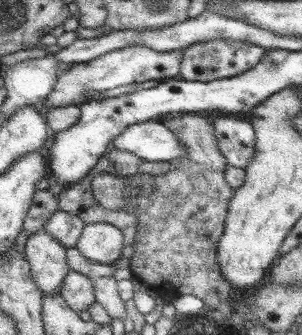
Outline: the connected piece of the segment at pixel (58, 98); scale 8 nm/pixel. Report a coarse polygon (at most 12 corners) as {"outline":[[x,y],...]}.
{"outline":[[134,44],[61,71],[44,105],[178,77],[183,50]]}

